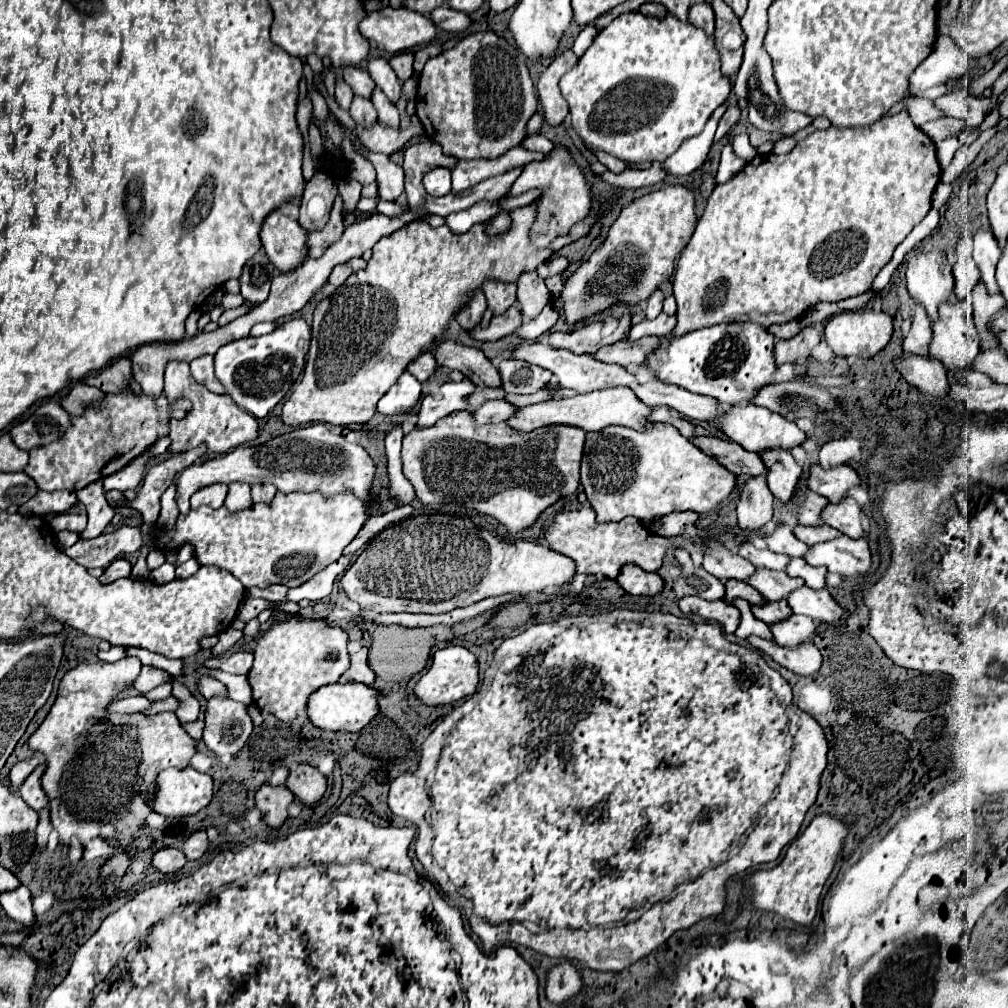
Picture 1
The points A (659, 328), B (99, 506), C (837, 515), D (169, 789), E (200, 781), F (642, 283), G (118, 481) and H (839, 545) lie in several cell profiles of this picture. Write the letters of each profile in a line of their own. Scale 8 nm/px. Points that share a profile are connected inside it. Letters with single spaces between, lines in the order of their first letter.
A
B
C
D E
F
G
H

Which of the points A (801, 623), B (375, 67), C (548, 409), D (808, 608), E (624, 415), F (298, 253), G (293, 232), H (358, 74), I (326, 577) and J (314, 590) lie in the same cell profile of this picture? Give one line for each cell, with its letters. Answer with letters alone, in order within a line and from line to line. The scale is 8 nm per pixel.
A
B
C E
D
F G
H
I J

